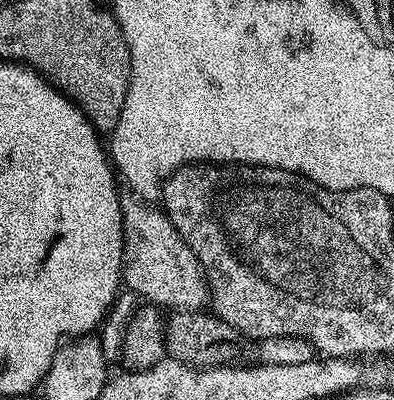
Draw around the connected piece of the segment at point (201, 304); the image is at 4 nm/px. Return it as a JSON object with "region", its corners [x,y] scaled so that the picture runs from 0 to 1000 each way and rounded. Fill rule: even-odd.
{"region":[[[340,493],[312,498],[312,708],[343,738],[355,738],[355,750],[391,763],[406,773],[434,778],[510,778],[528,765],[530,730],[525,695],[515,690],[490,623],[449,583],[449,573],[434,560],[434,548],[411,525],[376,513],[365,500]]]}

